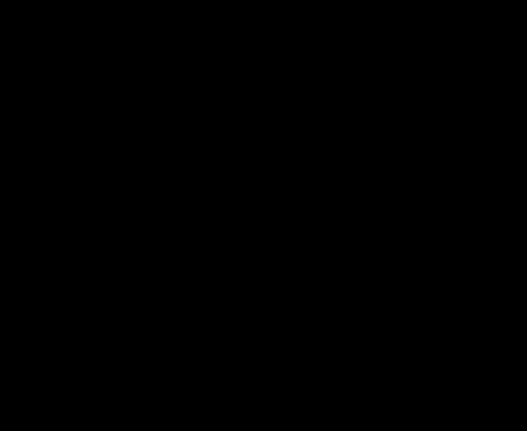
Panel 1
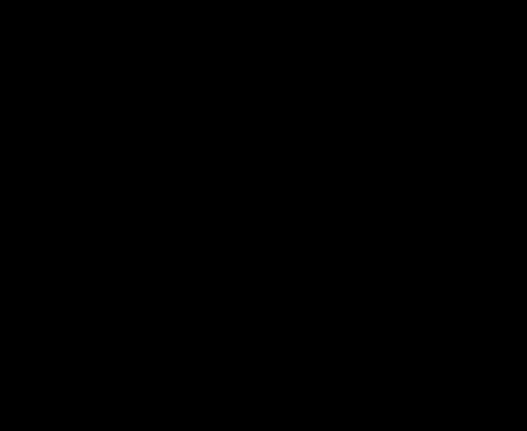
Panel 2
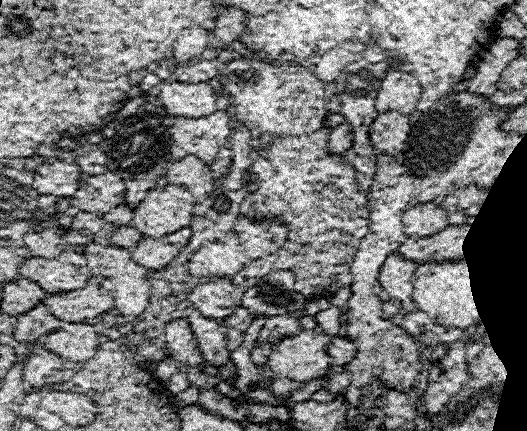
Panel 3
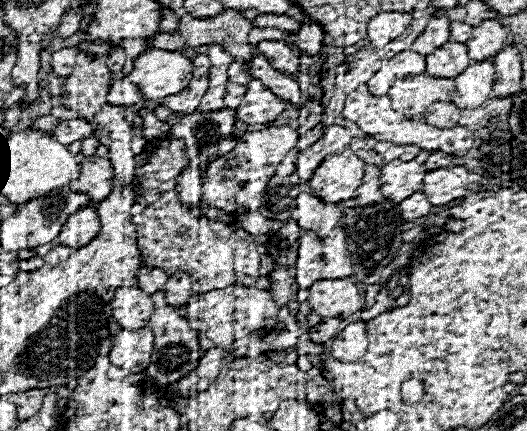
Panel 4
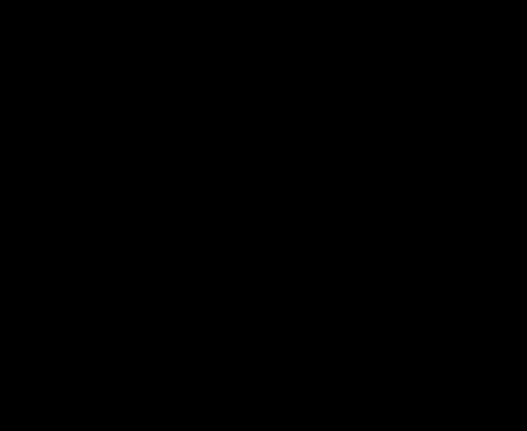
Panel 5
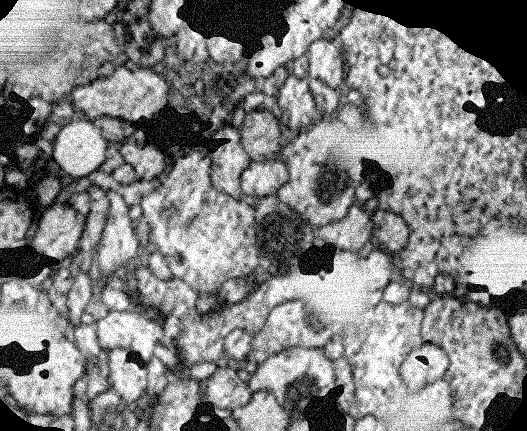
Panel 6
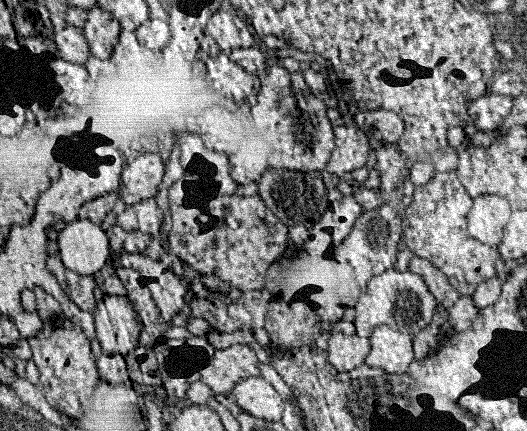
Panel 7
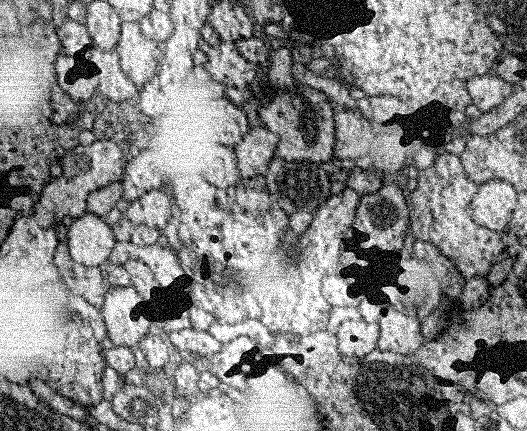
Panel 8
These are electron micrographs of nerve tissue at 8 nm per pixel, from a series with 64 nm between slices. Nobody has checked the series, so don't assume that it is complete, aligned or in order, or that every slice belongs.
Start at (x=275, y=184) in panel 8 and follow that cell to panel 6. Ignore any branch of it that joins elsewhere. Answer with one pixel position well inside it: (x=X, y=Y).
(x=284, y=240)

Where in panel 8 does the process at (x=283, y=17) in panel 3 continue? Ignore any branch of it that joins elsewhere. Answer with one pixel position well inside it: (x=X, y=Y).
(x=442, y=205)

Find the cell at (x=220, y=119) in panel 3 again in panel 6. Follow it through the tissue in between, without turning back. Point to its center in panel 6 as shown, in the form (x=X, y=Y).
(x=324, y=172)

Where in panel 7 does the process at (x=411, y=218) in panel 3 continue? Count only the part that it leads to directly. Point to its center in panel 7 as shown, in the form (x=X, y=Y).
(x=255, y=395)

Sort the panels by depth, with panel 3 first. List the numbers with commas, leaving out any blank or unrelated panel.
3, 4, 8, 7, 6

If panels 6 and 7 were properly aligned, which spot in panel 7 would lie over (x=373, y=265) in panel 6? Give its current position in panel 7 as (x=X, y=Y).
(x=387, y=164)

